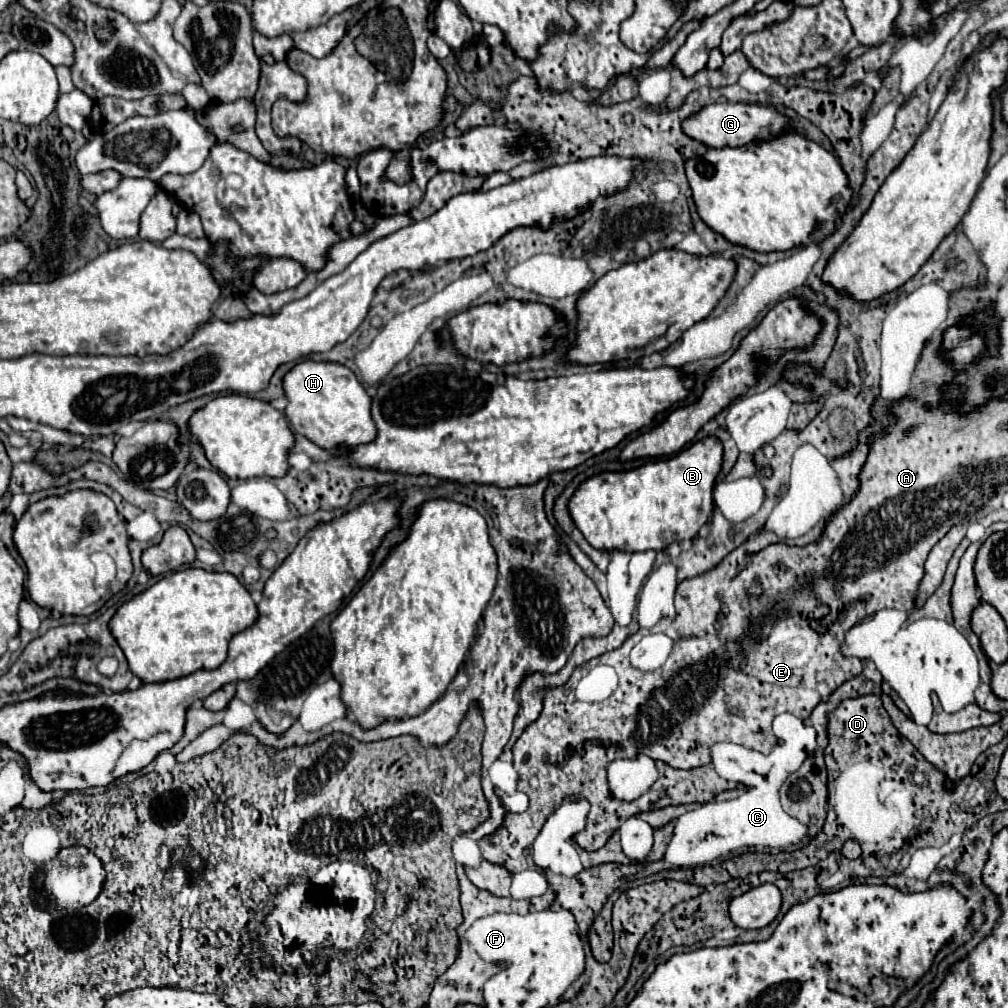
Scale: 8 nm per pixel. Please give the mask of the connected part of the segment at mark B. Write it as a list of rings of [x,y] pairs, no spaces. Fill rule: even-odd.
[[[706,436],[692,446],[684,448],[676,456],[652,460],[632,470],[622,472],[600,472],[586,478],[568,502],[570,516],[584,538],[598,550],[624,550],[624,552],[646,552],[664,550],[672,542],[690,542],[698,530],[708,522],[714,502],[712,488],[722,468],[722,442],[716,436]]]

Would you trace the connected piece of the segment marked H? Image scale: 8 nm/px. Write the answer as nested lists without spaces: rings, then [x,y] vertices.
[[[314,360],[298,362],[282,378],[282,388],[288,400],[284,414],[290,422],[290,428],[314,444],[326,450],[336,450],[340,444],[354,448],[376,438],[376,426],[370,416],[372,400],[354,372],[344,364]]]

